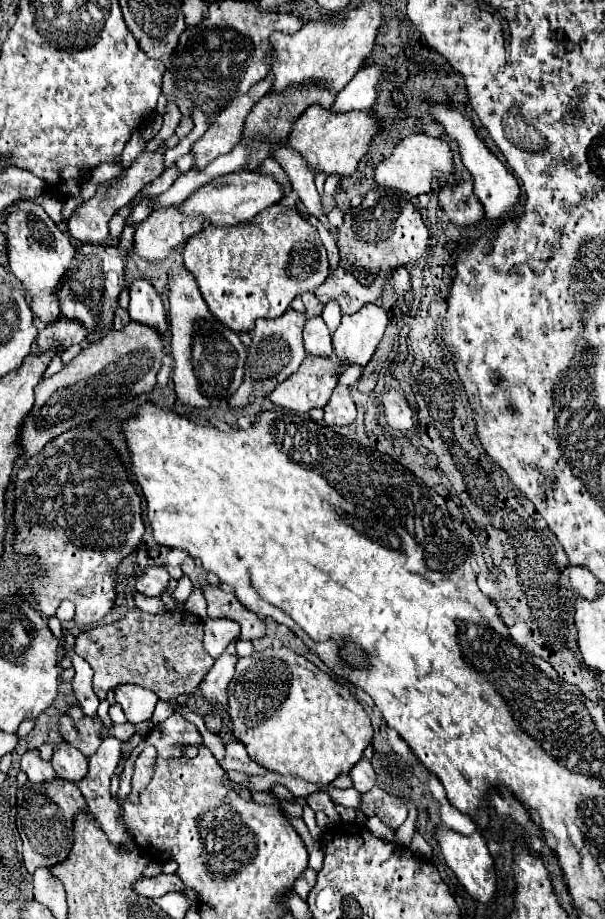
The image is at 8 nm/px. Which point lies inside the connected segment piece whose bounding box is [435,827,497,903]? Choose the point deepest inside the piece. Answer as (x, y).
(468, 857)

